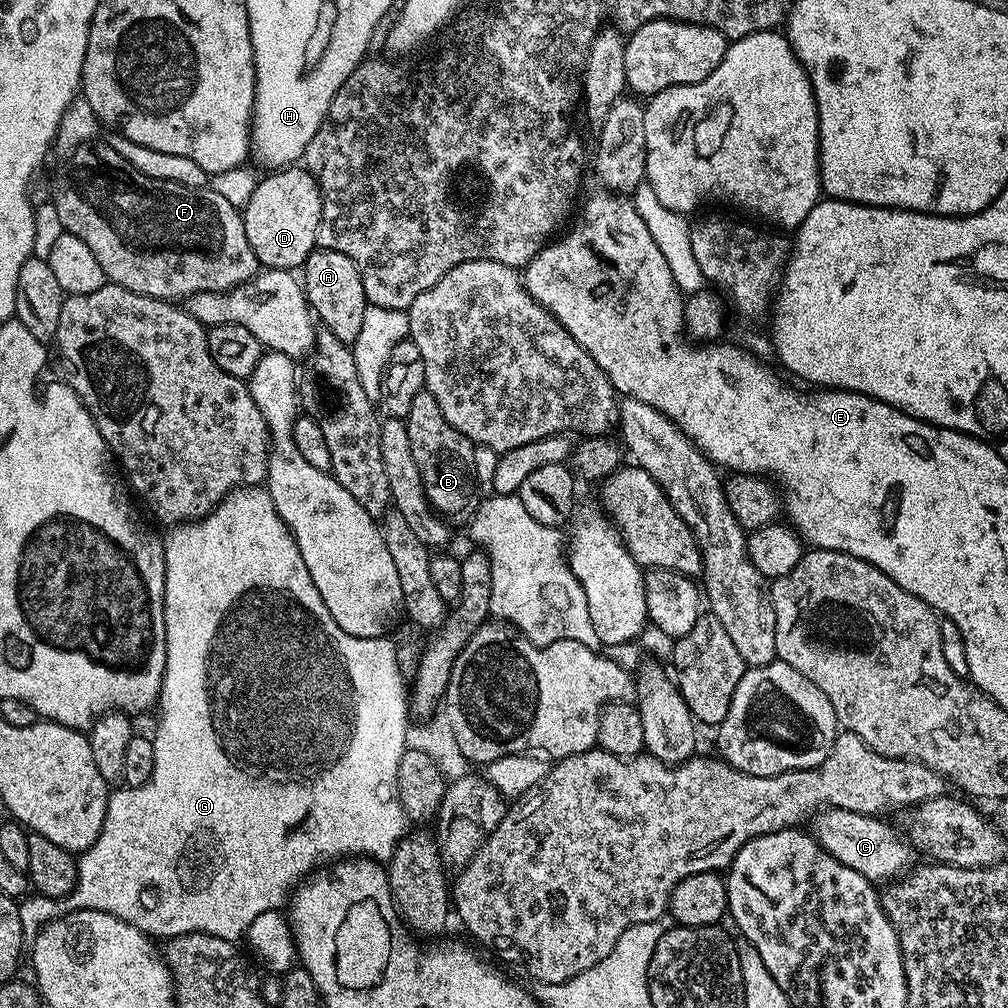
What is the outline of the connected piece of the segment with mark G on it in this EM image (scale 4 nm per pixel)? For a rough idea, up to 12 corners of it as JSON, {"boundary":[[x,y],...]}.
{"boundary":[[267,487],[163,537],[146,786],[62,903],[236,942],[388,862],[397,646]]}

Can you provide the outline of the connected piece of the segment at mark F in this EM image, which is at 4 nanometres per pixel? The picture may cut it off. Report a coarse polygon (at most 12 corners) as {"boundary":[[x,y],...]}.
{"boundary":[[111,143],[67,153],[56,216],[155,300],[257,275],[237,205]]}

